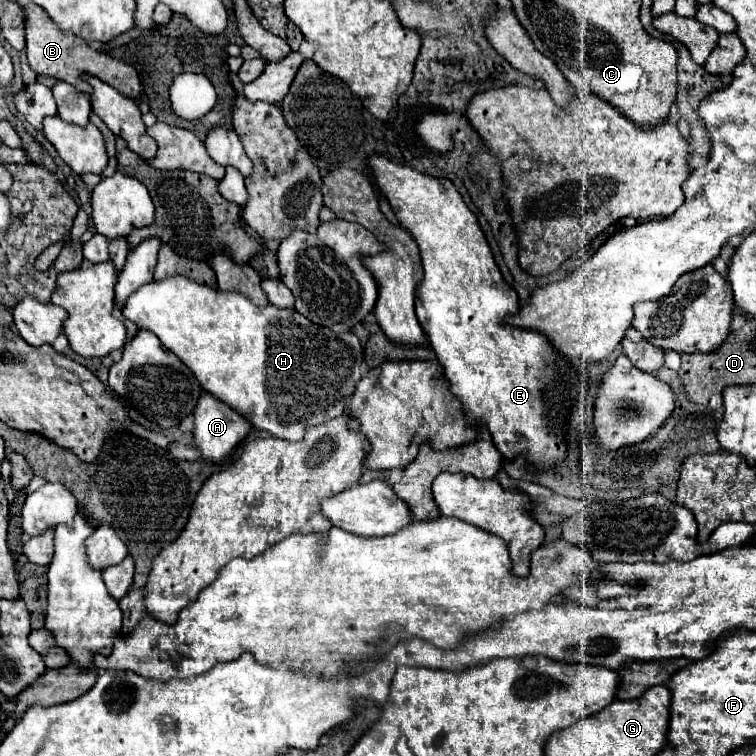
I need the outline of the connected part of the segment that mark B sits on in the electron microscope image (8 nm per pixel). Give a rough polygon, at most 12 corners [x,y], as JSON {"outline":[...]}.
{"outline":[[24,2],[32,70],[82,92],[88,74],[128,98],[140,94],[134,66],[96,52]]}

